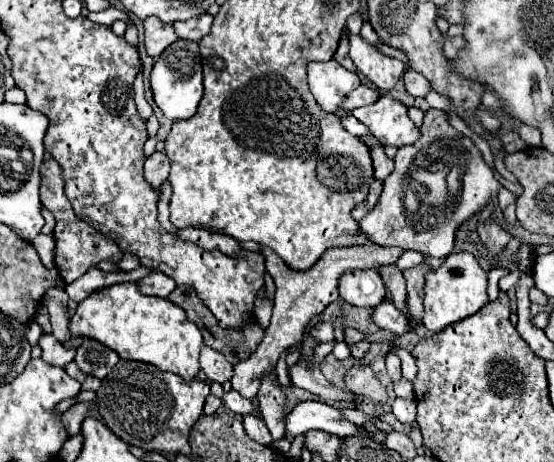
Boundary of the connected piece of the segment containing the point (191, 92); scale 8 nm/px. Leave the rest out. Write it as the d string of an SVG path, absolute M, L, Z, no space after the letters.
M176 40L170 44L156 60L150 72L150 90L156 106L170 120L186 120L196 114L198 102L202 98L202 62L200 62L198 42Z

